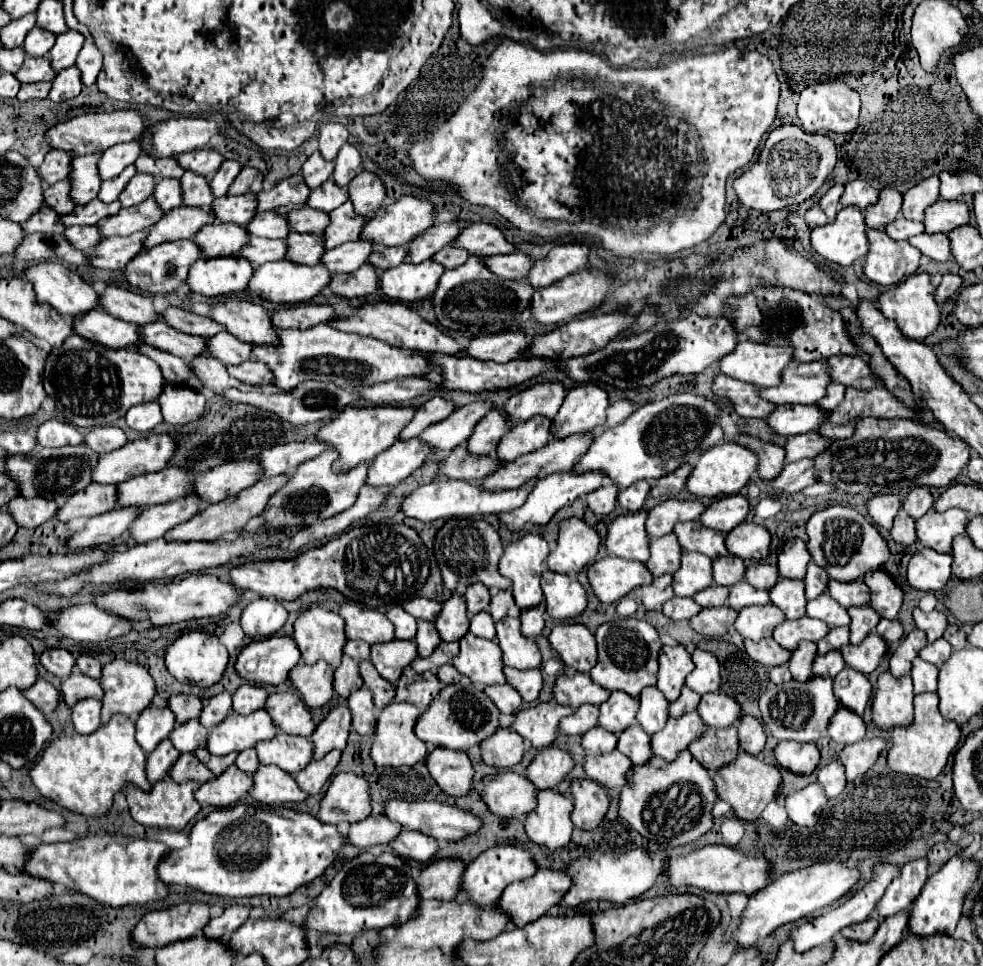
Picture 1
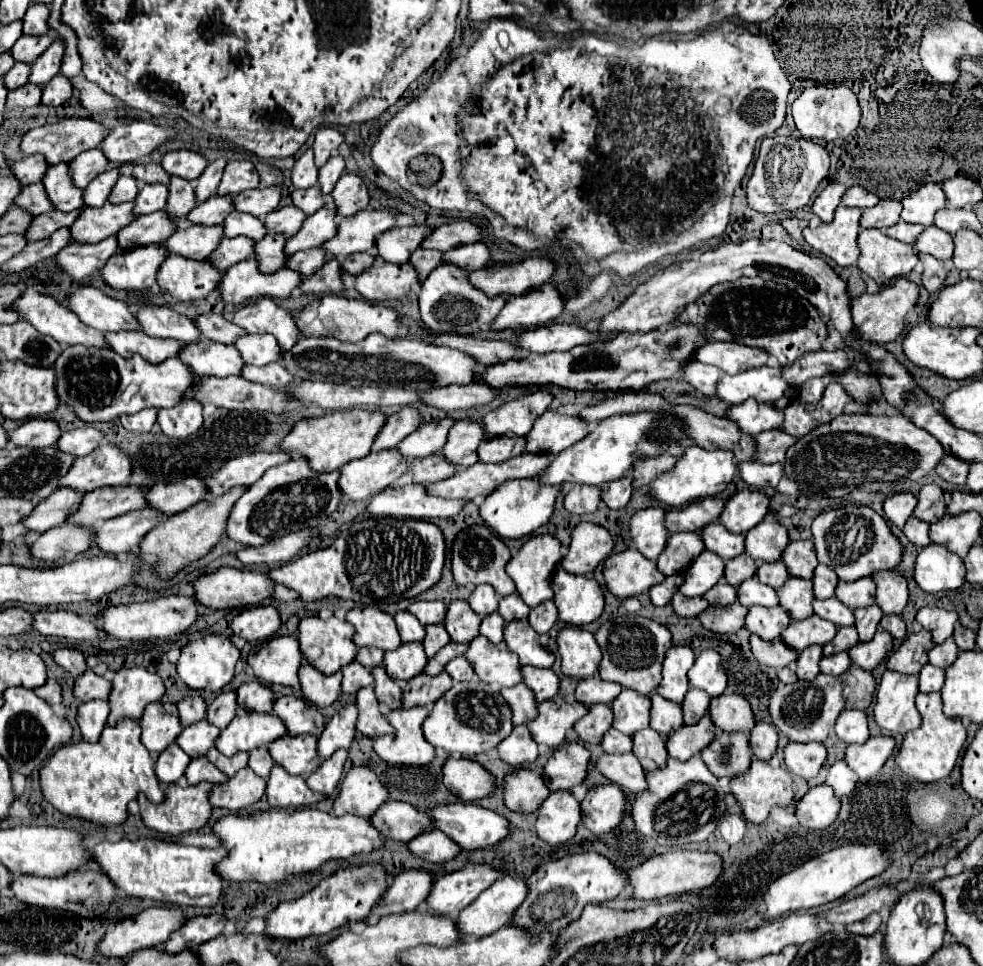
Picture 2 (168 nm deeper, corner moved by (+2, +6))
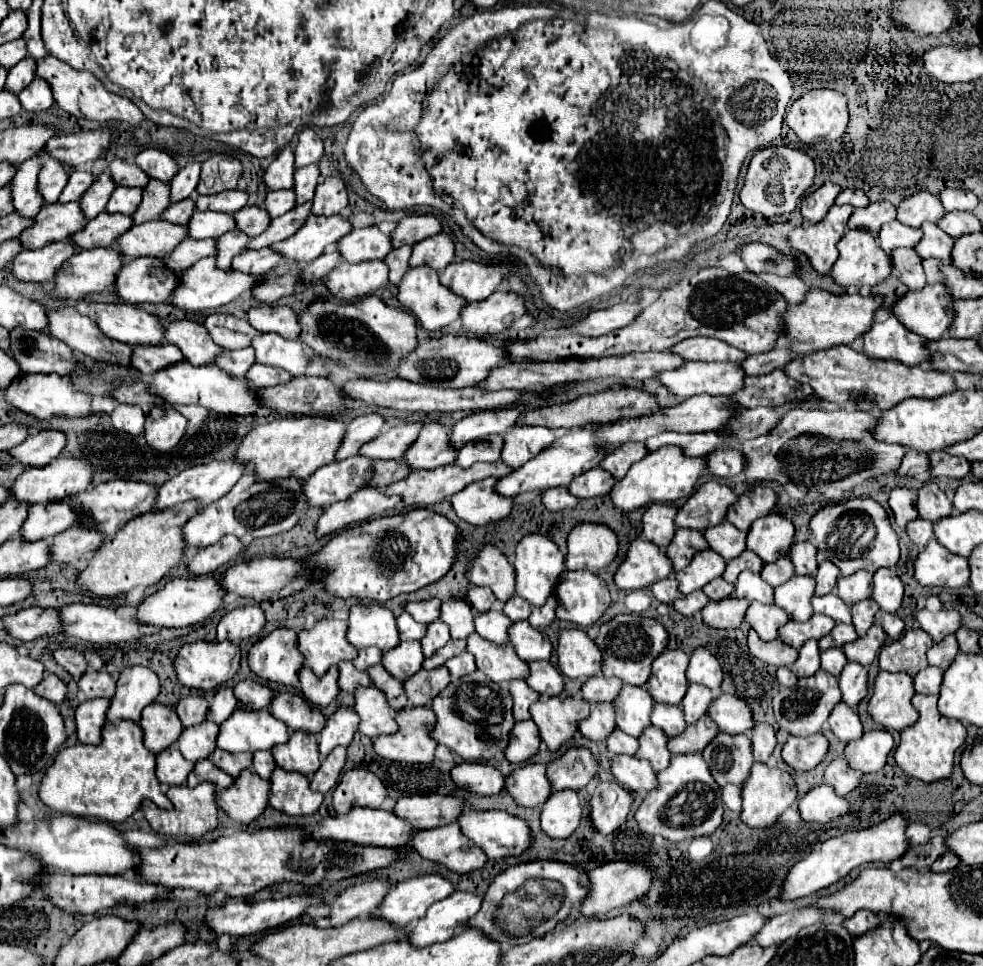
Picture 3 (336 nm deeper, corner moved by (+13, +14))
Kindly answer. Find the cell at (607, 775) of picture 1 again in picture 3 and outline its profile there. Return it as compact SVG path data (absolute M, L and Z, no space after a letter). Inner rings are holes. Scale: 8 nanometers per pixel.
M614 756L612 774L626 790L632 790L638 794L646 794L658 788L658 778L650 762L638 760L634 756Z

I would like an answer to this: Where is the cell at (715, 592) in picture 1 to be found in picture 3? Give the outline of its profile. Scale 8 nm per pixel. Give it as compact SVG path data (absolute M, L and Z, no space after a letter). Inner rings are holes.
M724 578L712 580L712 582L706 584L702 590L706 592L706 596L708 596L710 600L724 600L724 598L734 596L734 584L724 582Z

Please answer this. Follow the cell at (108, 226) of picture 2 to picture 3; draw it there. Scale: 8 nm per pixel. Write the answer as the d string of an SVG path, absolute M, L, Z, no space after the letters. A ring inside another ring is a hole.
M56 202L44 206L34 216L34 226L30 226L30 230L24 230L18 236L18 240L22 240L26 250L36 250L50 242L68 240L68 236L82 230L86 222L88 220L82 216L78 202L68 202L68 204Z

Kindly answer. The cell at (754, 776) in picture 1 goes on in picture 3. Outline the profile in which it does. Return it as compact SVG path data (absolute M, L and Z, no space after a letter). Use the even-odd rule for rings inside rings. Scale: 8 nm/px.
M754 764L752 766L752 774L748 778L748 782L742 788L742 800L744 800L744 808L742 808L742 822L746 820L746 824L750 828L768 828L774 826L778 822L778 818L782 816L782 812L786 808L792 806L792 802L796 800L796 782L792 780L792 774L788 770L780 770L780 768L772 768L766 764Z

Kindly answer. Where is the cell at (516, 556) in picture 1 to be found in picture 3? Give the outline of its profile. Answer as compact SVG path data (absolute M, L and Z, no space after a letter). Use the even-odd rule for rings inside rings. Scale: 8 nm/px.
M528 534L520 540L516 548L514 568L516 568L516 594L526 598L532 606L542 606L548 596L554 596L556 586L560 582L560 574L566 570L564 554L550 538L542 534Z

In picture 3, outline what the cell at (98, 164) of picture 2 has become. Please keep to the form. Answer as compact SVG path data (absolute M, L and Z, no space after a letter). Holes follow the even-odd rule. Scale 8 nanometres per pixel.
M44 158L42 170L38 174L38 190L44 198L44 204L58 202L58 196L66 182L68 182L66 168L62 168L60 162L54 162L54 158Z

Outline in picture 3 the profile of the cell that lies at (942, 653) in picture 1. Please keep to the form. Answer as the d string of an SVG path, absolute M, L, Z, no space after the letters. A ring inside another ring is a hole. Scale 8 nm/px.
M948 636L944 638L944 642L940 644L934 644L928 652L928 662L930 666L938 666L940 670L948 670L950 662L954 662L958 654L958 642L954 636Z

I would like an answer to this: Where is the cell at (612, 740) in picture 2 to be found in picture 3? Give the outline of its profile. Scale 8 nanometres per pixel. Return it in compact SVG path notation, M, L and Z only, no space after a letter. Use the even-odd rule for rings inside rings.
M614 730L608 736L608 750L610 750L610 754L630 754L630 756L634 756L636 750L638 750L638 740L630 738L622 730Z

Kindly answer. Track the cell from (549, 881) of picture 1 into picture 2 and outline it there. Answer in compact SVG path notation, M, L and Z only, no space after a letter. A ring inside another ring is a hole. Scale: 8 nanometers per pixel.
M509 874L497 878L491 888L461 910L457 918L461 934L481 938L507 926L509 918L513 918L513 910L517 910L517 906L525 900L525 894L527 886L523 878Z

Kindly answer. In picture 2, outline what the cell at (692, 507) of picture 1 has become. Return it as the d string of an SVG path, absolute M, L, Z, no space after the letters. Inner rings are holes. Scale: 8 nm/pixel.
M703 498L683 506L681 510L667 510L665 512L665 528L673 532L699 532L705 524L717 520L719 512L723 510L723 500L719 498Z

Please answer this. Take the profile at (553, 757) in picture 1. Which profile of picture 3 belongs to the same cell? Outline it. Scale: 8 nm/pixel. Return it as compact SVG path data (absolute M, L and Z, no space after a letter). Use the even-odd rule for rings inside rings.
M570 748L558 760L554 760L546 776L554 790L582 790L598 772L598 760L586 748Z

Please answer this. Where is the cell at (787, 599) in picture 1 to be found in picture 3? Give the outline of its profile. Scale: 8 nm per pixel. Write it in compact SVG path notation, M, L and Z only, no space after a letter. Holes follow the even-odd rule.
M792 576L786 584L774 588L774 604L784 608L792 620L796 622L806 622L812 616L812 600L814 596L814 578L812 576Z

